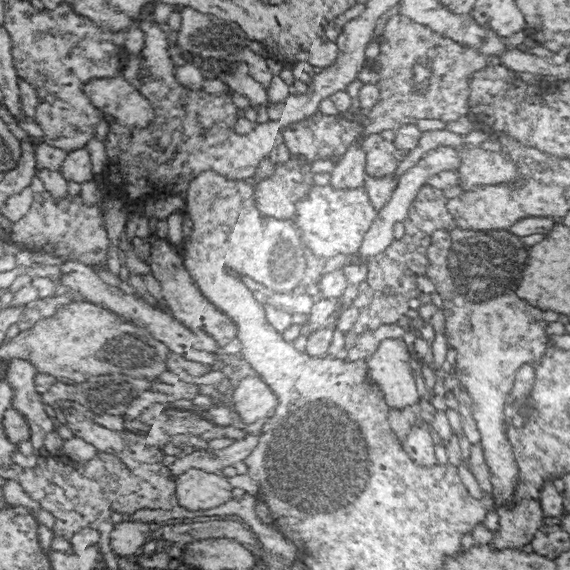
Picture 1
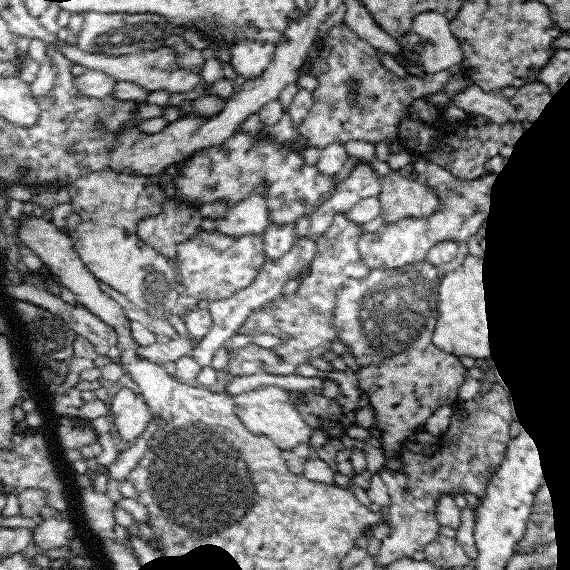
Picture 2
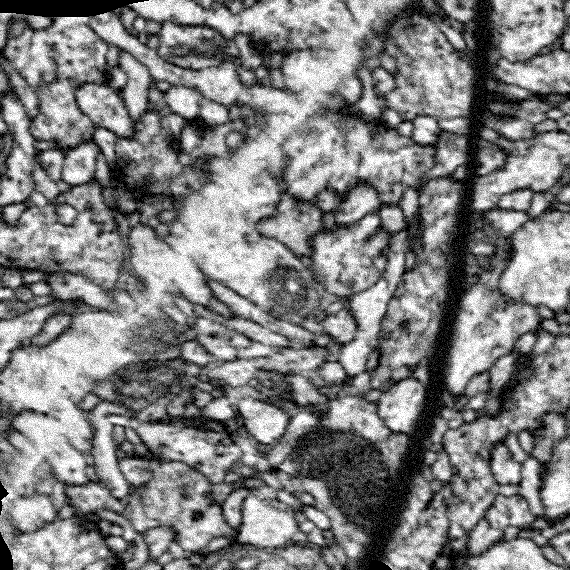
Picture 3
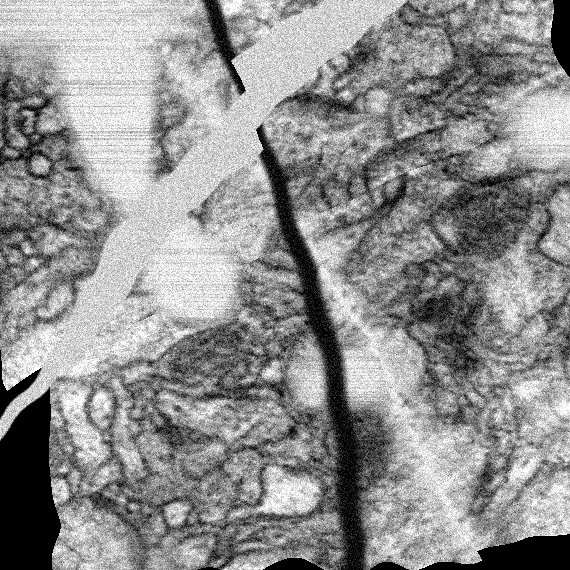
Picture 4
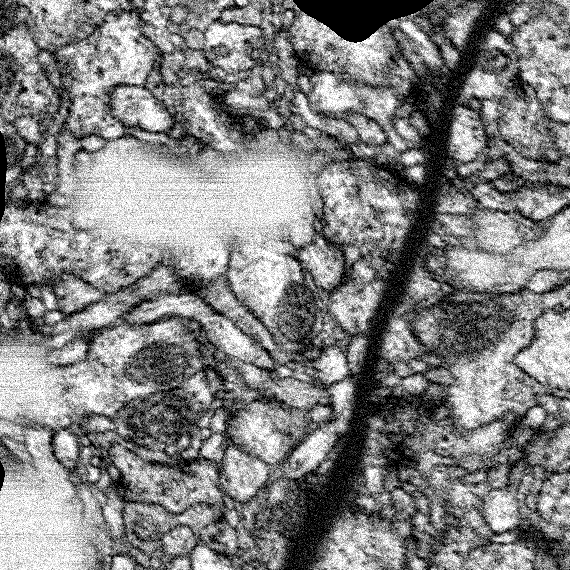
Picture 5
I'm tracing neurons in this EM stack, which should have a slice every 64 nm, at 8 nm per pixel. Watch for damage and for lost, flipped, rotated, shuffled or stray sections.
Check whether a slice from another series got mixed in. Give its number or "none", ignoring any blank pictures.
none

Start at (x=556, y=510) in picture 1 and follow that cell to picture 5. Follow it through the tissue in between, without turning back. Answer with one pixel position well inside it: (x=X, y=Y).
(x=498, y=508)

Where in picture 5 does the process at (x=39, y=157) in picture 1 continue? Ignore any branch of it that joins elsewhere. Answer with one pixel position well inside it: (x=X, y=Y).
(x=85, y=160)

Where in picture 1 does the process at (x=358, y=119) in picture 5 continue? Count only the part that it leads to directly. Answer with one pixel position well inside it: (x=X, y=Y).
(x=343, y=101)

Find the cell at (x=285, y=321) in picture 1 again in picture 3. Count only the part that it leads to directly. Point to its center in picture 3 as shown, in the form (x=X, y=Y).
(x=262, y=335)

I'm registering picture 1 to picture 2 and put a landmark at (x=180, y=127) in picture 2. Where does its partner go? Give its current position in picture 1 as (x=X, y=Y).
(x=263, y=132)

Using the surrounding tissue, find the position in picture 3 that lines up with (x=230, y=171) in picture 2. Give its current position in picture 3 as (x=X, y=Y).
(x=328, y=151)

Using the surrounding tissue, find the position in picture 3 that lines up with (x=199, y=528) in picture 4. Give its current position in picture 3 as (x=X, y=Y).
(x=181, y=555)

